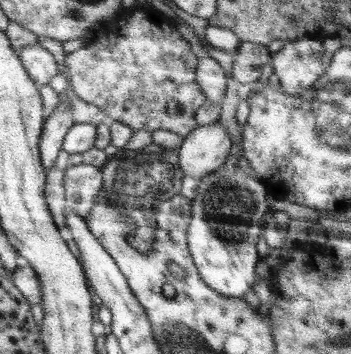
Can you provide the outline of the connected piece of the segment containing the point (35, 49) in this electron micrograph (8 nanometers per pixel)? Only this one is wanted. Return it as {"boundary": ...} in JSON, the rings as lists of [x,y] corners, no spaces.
{"boundary":[[[38,43],[26,45],[18,53],[26,74],[39,87],[50,84],[50,78],[59,73],[54,56]]]}

